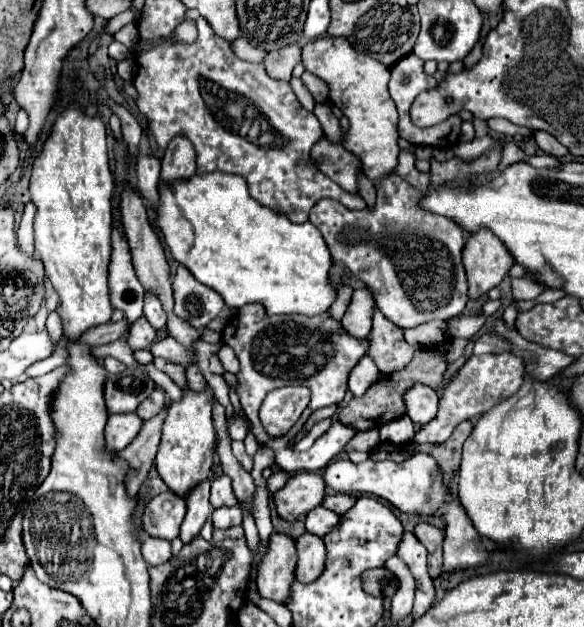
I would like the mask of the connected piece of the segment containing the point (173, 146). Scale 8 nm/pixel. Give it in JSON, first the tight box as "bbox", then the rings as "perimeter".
{"bbox":[162,136,196,178],"perimeter":[[[186,136],[172,138],[162,158],[162,178],[190,178],[196,174],[196,150]]]}

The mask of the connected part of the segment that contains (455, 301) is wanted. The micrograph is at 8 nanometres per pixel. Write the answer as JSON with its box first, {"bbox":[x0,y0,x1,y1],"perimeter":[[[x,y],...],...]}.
{"bbox":[310,174,468,328],"perimeter":[[[388,174],[382,178],[382,182],[378,184],[376,188],[376,204],[372,208],[364,208],[364,210],[348,210],[346,206],[342,206],[340,202],[334,202],[334,200],[320,200],[312,210],[310,210],[310,222],[322,232],[328,248],[330,248],[330,254],[336,262],[342,262],[356,278],[360,278],[372,292],[374,300],[376,300],[376,306],[378,310],[382,310],[382,314],[394,322],[396,326],[400,328],[416,328],[418,324],[424,324],[424,322],[430,322],[434,318],[438,320],[450,320],[450,318],[456,318],[464,312],[466,308],[466,302],[468,302],[468,284],[466,284],[466,272],[464,272],[464,264],[462,264],[462,248],[464,248],[464,242],[466,242],[466,234],[462,234],[462,226],[458,226],[456,222],[450,222],[450,218],[442,218],[438,214],[430,214],[426,210],[422,210],[420,202],[422,198],[426,198],[426,194],[430,194],[430,190],[436,190],[432,186],[428,186],[426,190],[418,190],[414,188],[412,184],[408,184],[406,180],[402,180],[400,176],[396,174]]]}

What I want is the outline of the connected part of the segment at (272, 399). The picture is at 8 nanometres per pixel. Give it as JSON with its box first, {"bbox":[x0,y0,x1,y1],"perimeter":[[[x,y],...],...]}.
{"bbox":[260,386,310,436],"perimeter":[[[286,386],[272,390],[262,406],[260,420],[270,436],[286,434],[300,418],[310,402],[310,390],[306,386]]]}

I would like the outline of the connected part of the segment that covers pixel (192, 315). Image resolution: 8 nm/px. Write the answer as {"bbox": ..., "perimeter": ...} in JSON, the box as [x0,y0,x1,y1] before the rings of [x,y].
{"bbox":[174,266,222,330],"perimeter":[[[178,266],[174,278],[174,314],[196,330],[204,330],[210,320],[214,320],[222,308],[222,296],[212,288],[200,284],[190,270]]]}

